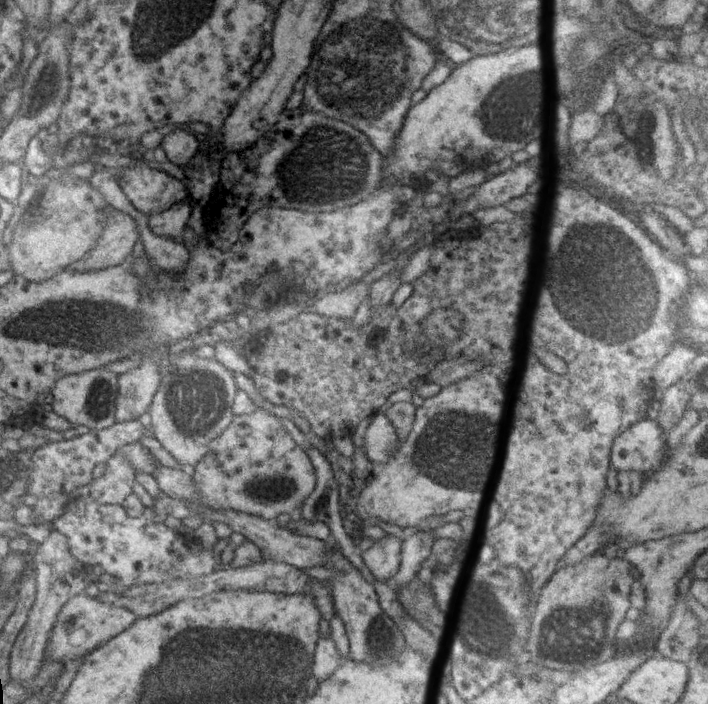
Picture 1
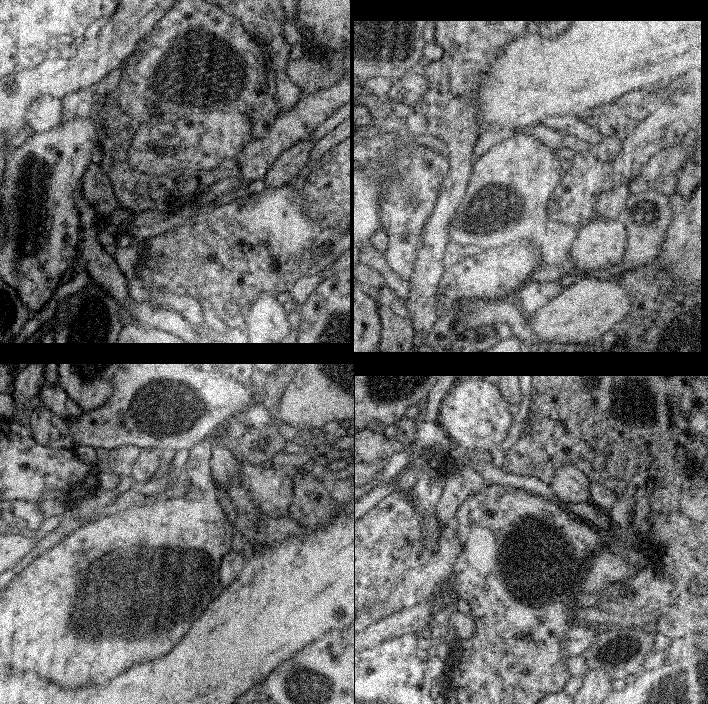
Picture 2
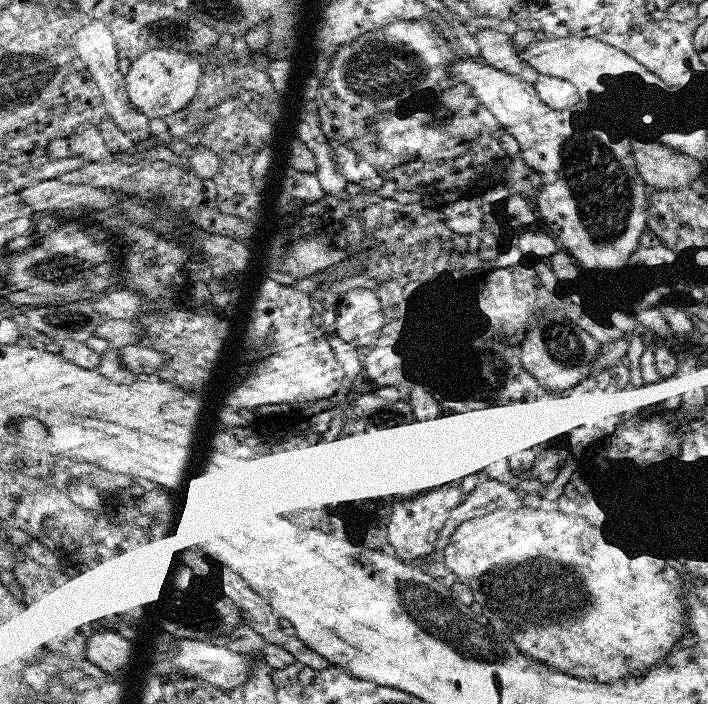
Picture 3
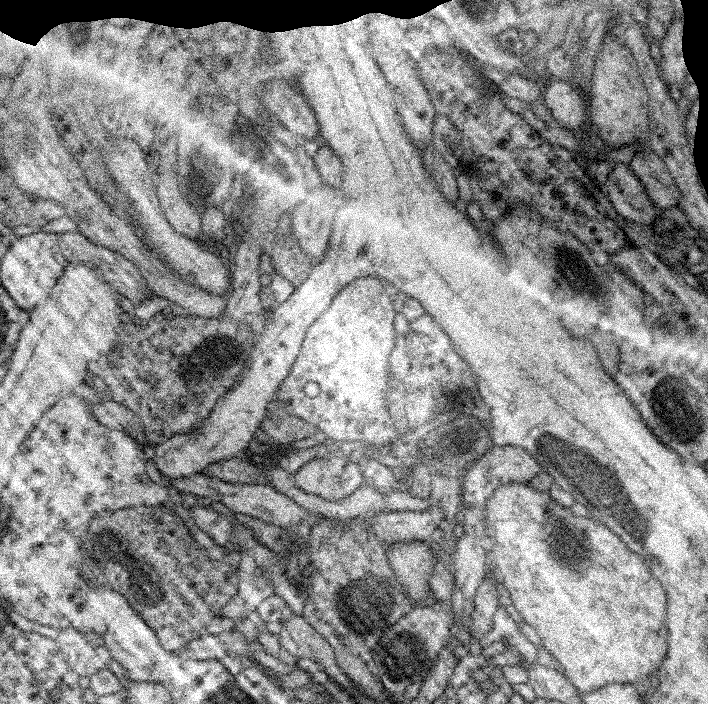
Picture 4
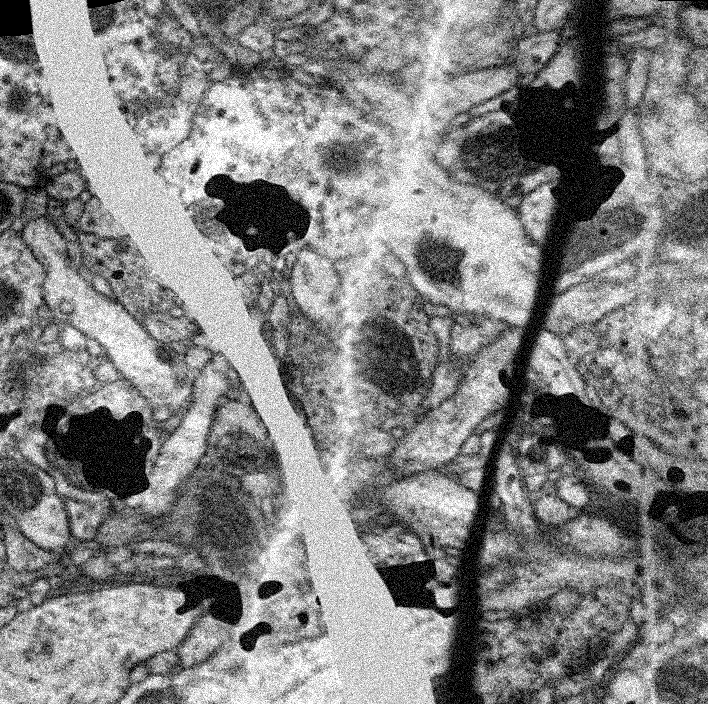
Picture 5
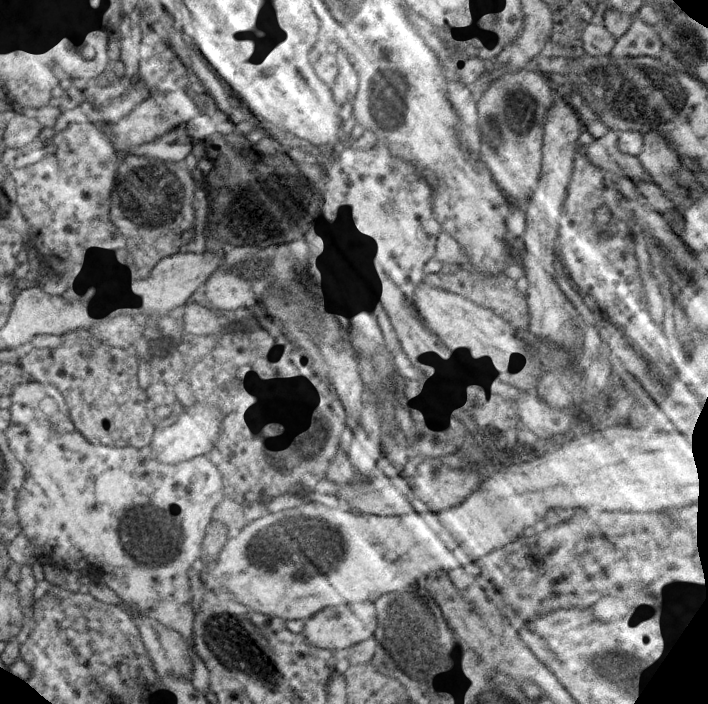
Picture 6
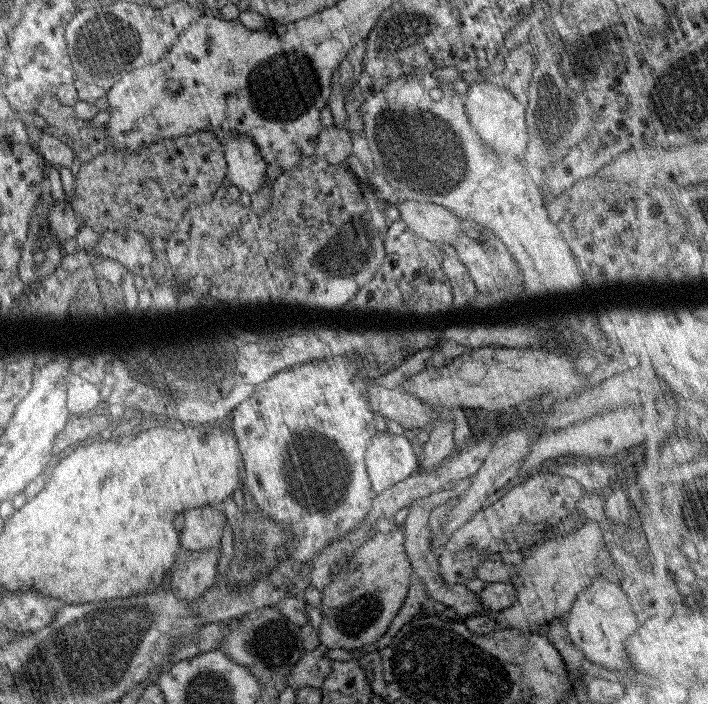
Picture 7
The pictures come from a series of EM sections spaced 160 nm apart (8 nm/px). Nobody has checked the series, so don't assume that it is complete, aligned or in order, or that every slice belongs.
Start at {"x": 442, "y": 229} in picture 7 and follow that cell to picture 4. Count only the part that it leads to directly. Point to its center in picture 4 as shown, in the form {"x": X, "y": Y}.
{"x": 185, "y": 220}

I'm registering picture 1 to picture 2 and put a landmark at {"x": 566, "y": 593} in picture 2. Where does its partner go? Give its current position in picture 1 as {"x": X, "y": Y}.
{"x": 639, "y": 323}

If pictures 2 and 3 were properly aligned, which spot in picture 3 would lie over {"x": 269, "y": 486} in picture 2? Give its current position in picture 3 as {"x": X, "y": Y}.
{"x": 403, "y": 516}

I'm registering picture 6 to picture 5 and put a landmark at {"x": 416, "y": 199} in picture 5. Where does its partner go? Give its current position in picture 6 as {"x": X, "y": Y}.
{"x": 227, "y": 578}

